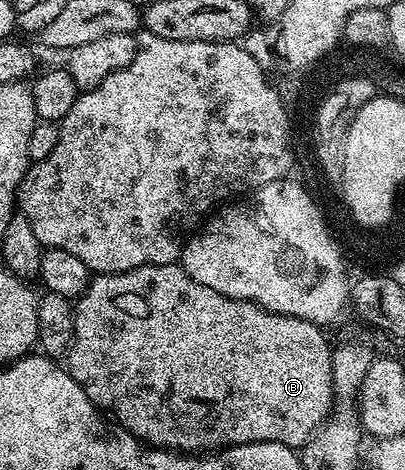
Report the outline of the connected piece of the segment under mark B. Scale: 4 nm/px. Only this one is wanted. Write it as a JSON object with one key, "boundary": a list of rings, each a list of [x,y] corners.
{"boundary":[[[176,263],[139,267],[117,275],[97,274],[75,300],[72,309],[72,340],[66,352],[66,370],[70,377],[74,377],[74,381],[78,381],[78,385],[82,385],[86,397],[90,397],[95,407],[99,407],[105,416],[111,417],[124,430],[150,447],[177,453],[215,453],[225,447],[237,447],[243,443],[281,443],[293,449],[303,449],[334,410],[332,347],[320,331],[323,330],[319,323],[280,315],[256,303],[223,296],[222,293],[199,284]]]}

